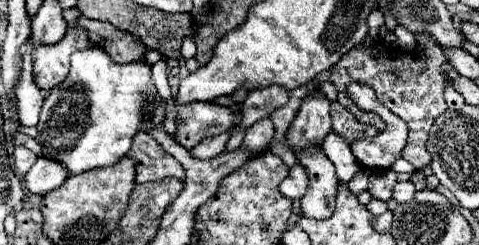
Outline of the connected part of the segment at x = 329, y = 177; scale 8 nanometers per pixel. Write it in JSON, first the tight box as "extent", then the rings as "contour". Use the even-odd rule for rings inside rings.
{"extent":[297,153,339,219],"contour":[[[299,153],[297,159],[301,165],[305,165],[309,175],[307,193],[301,197],[301,213],[311,219],[329,219],[339,187],[333,163],[325,153]]]}

